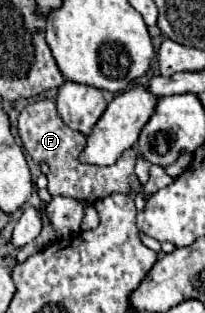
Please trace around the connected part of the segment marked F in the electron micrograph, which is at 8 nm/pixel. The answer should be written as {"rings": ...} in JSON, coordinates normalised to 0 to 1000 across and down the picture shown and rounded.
{"rings":[[[190,316],[171,329],[141,329],[102,367],[93,367],[93,431],[112,444],[122,476],[151,489],[171,521],[229,521],[239,527],[239,617],[268,623],[307,623],[307,629],[346,629],[346,636],[385,636],[385,642],[424,642],[424,649],[463,649],[522,623],[541,623],[551,610],[610,610],[610,617],[698,617],[707,636],[727,636],[727,623],[746,623],[746,610],[776,610],[785,597],[815,597],[824,585],[844,585],[844,565],[824,565],[805,553],[795,534],[746,527],[737,534],[737,559],[717,585],[678,585],[649,534],[659,534],[659,508],[668,489],[659,476],[620,476],[590,508],[571,508],[571,521],[532,527],[532,534],[454,534],[424,521],[385,514],[395,482],[415,476],[415,431],[385,419],[337,412],[298,374],[278,367],[268,348],[268,323],[249,316]]]}

